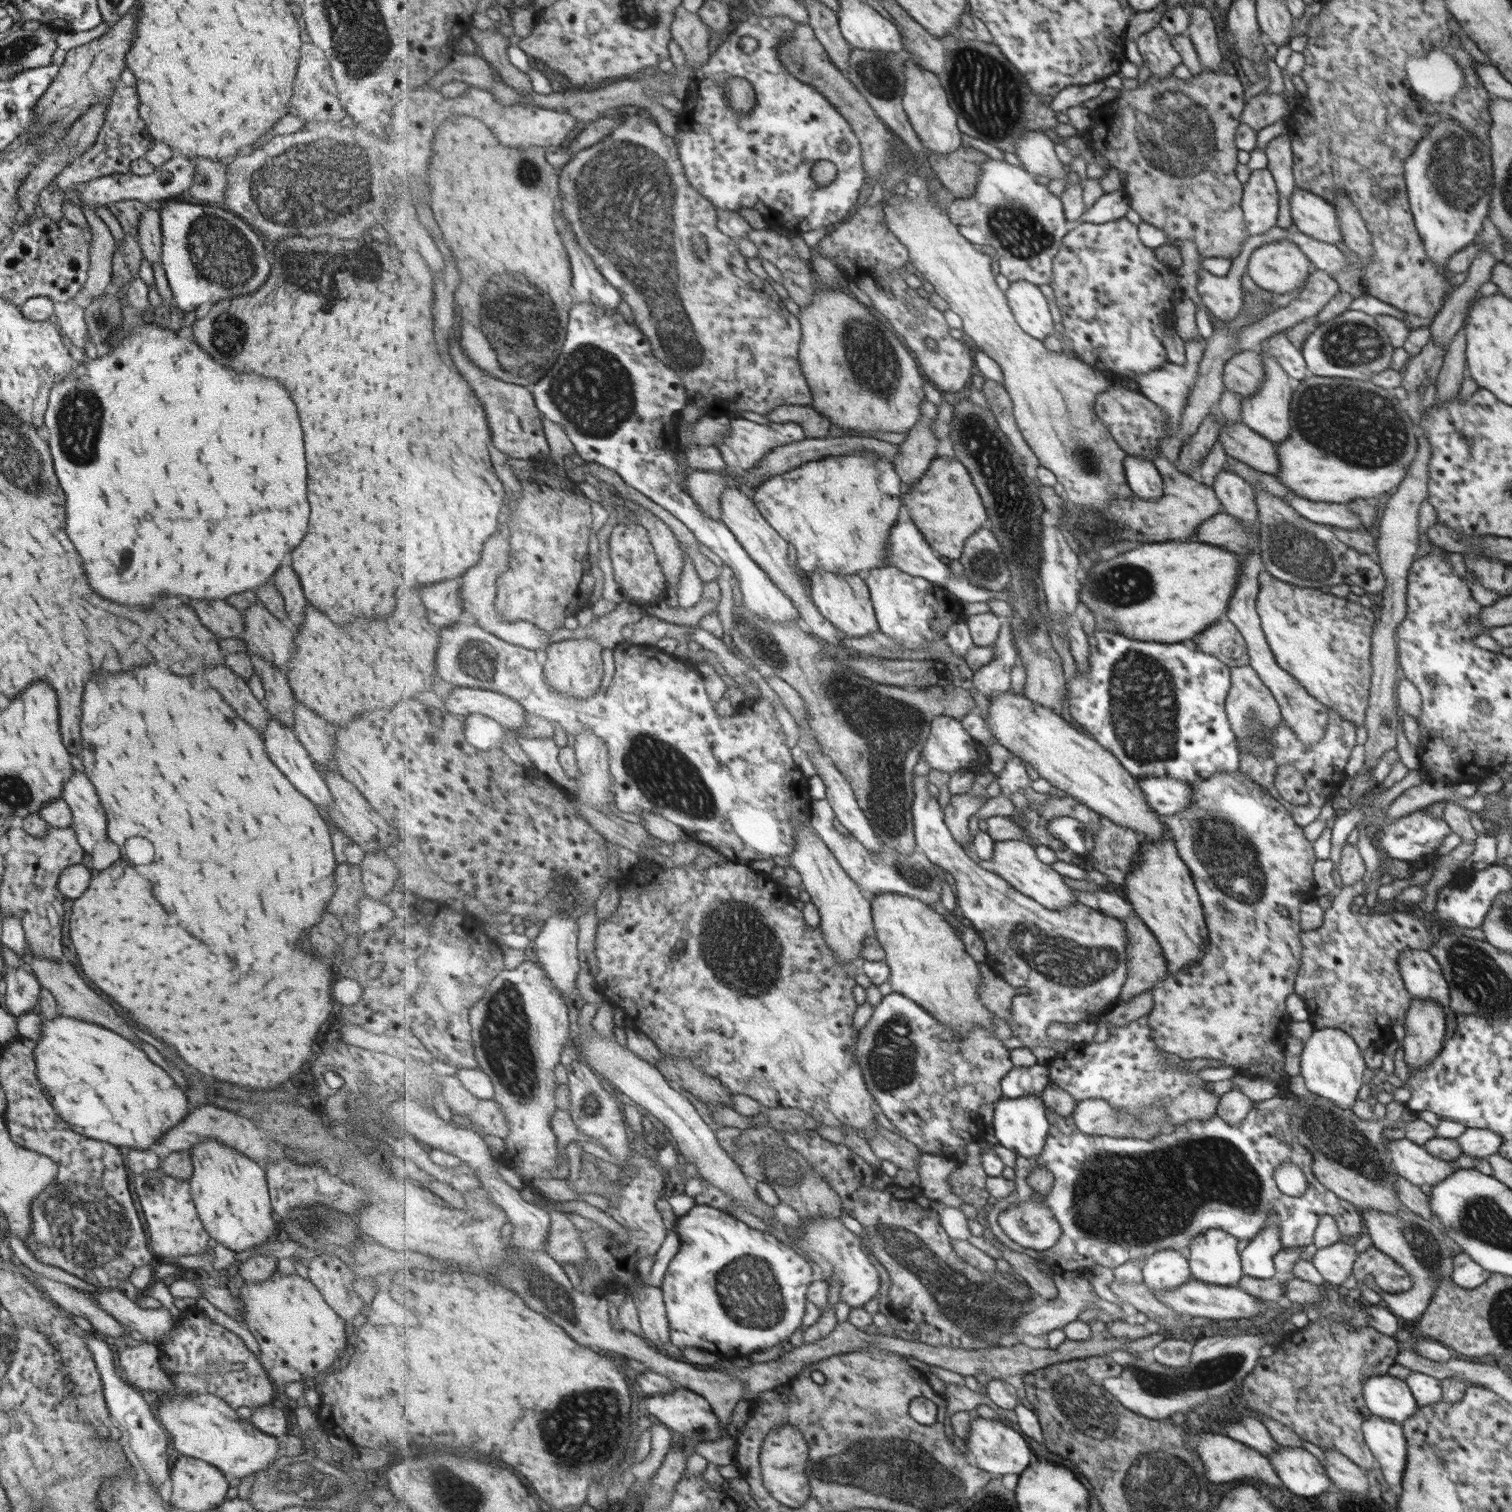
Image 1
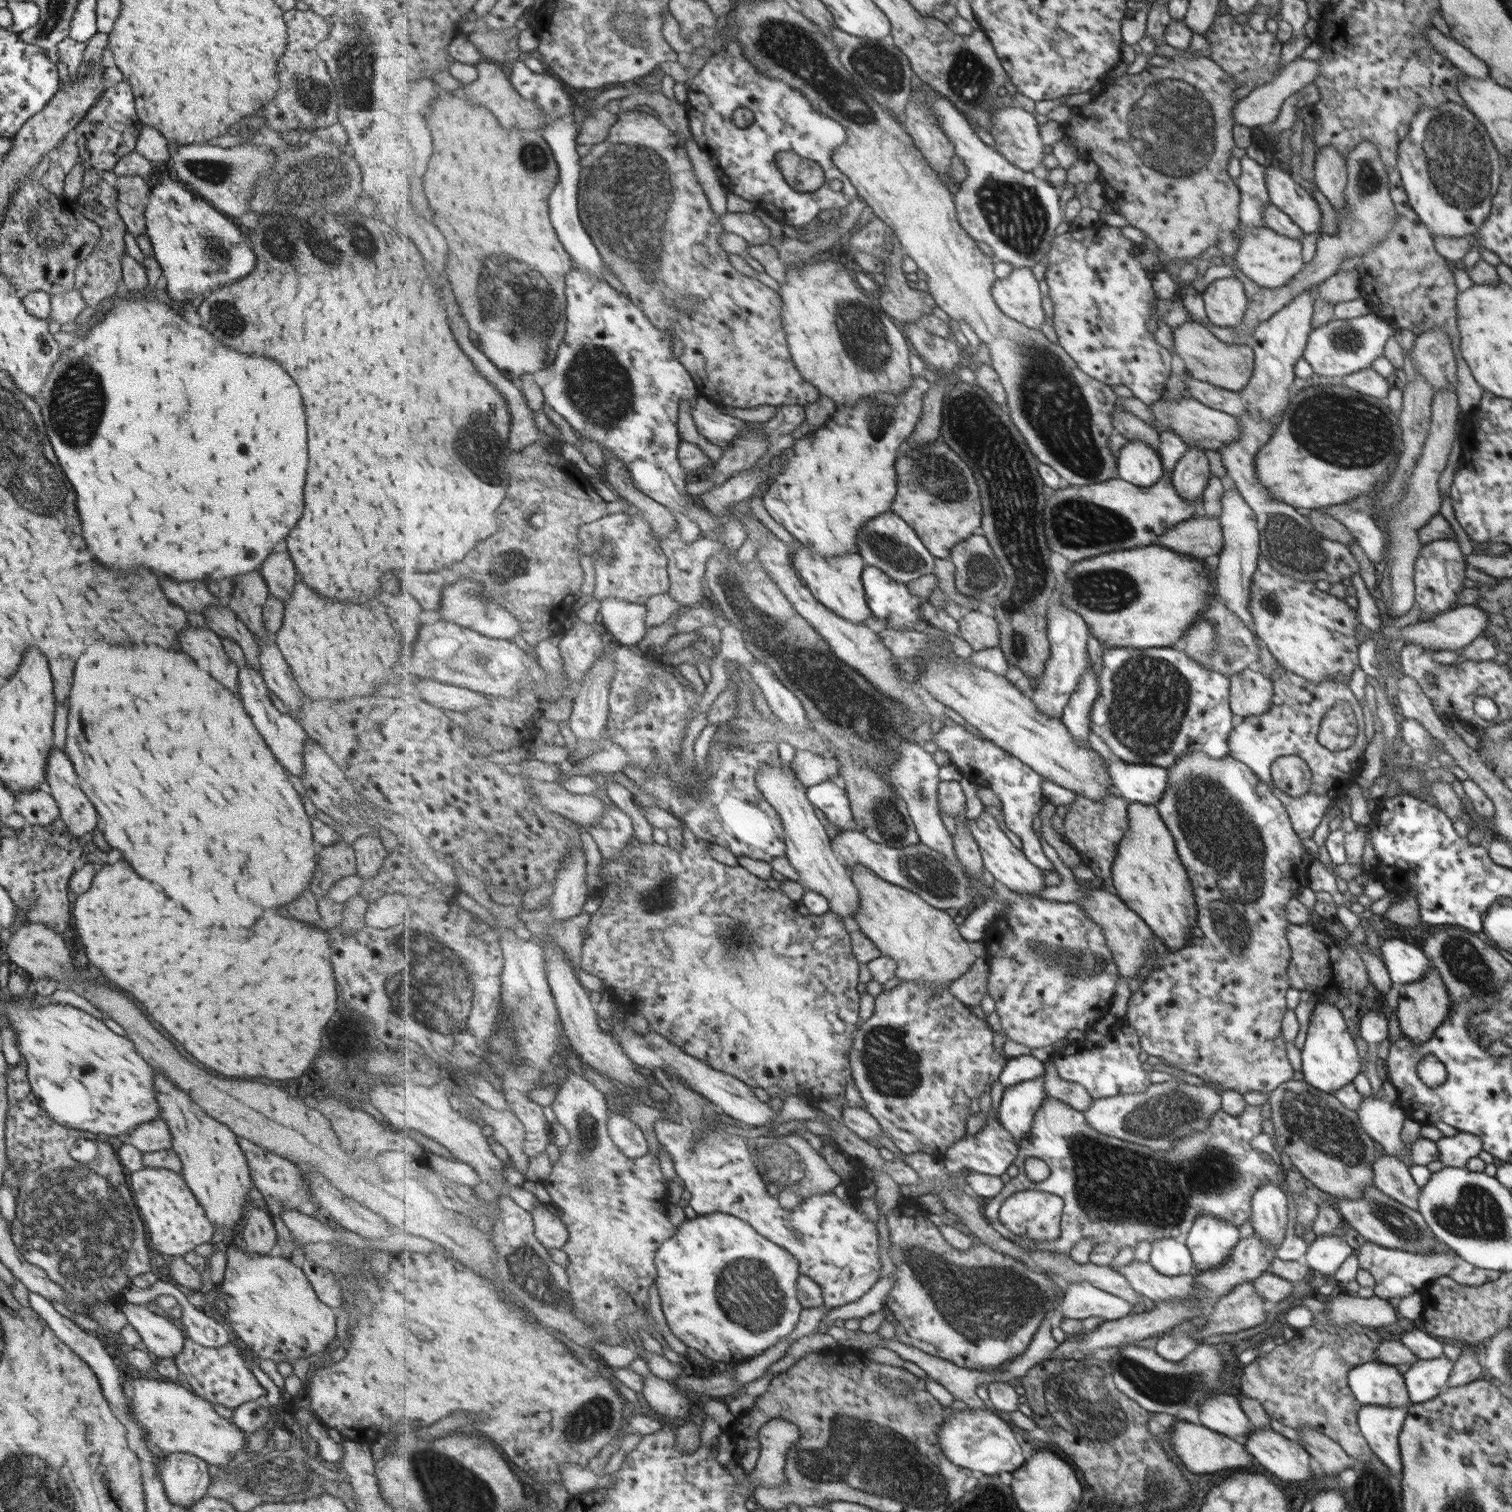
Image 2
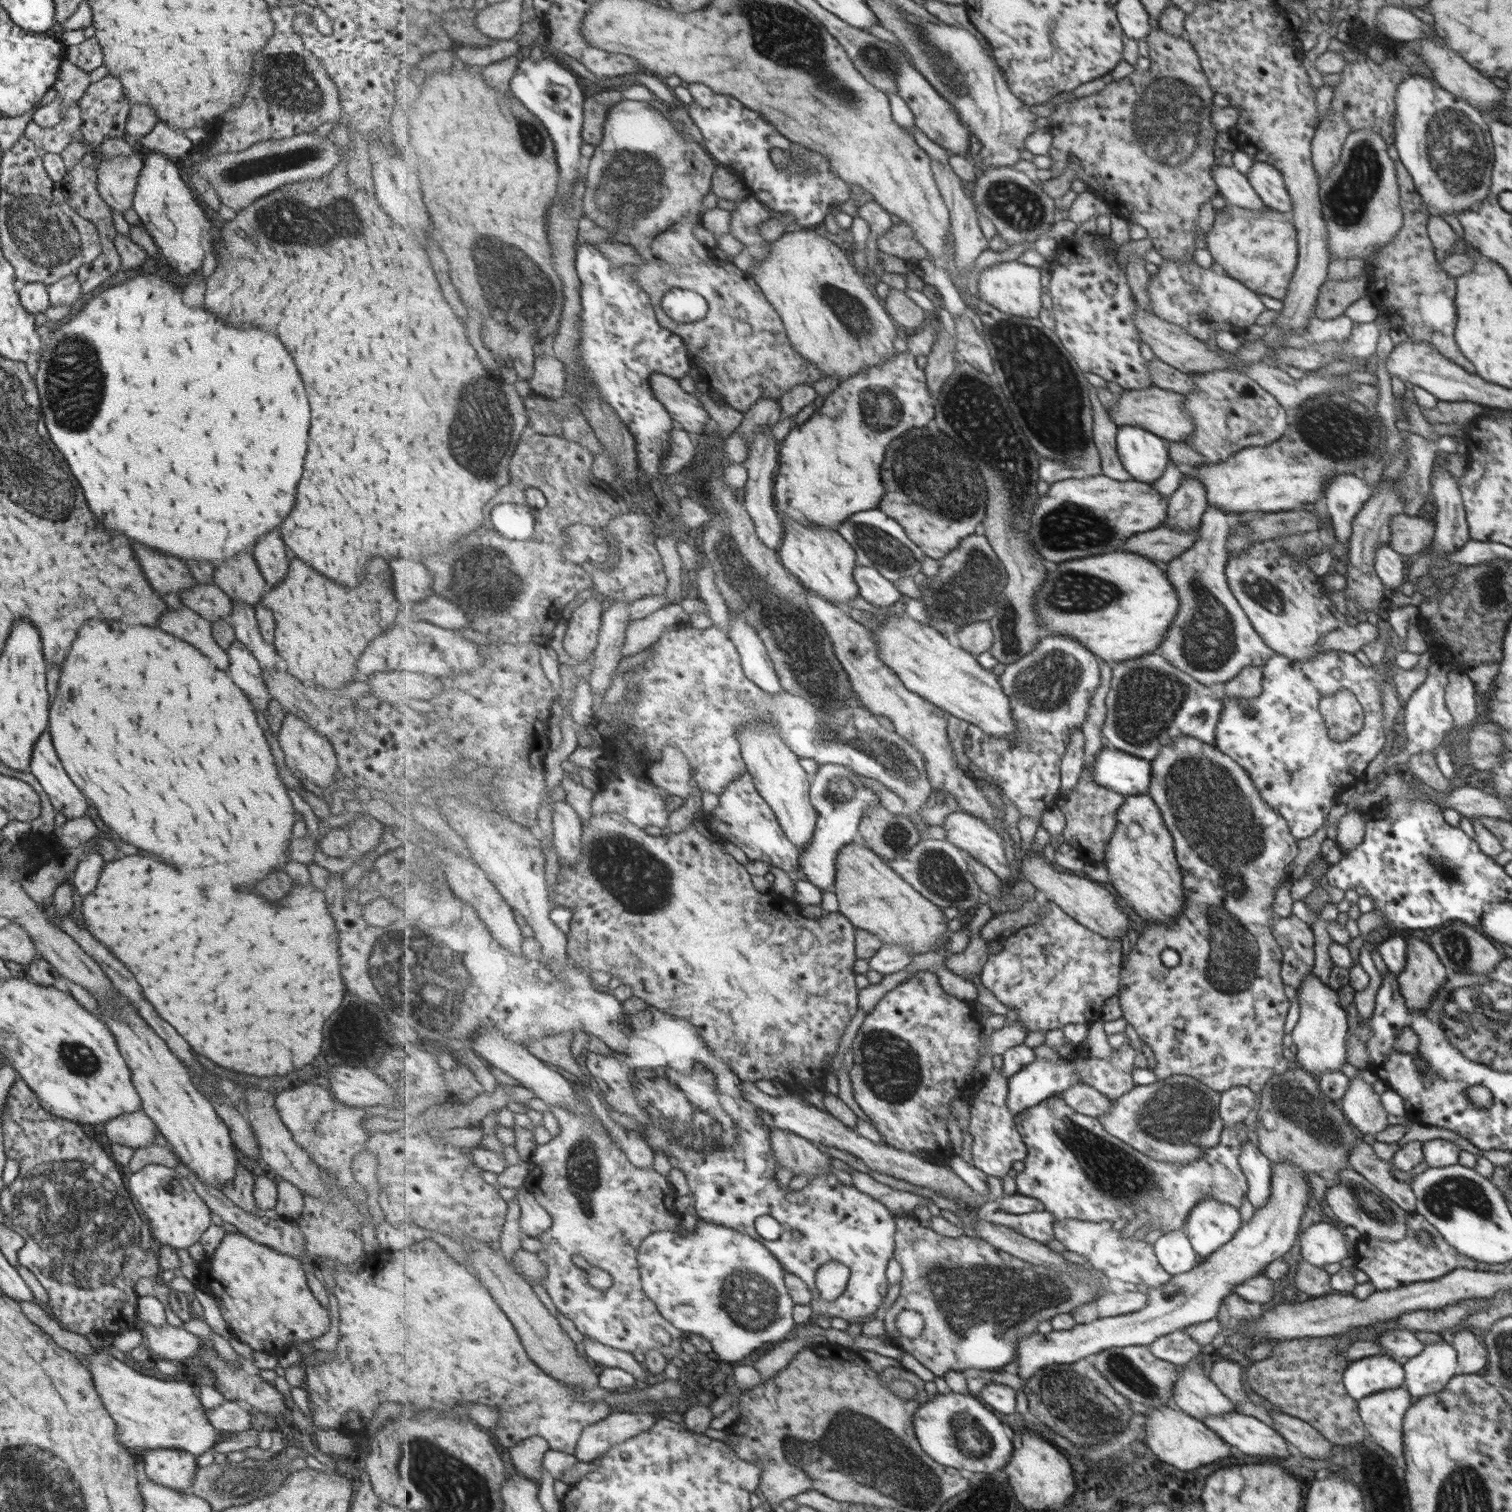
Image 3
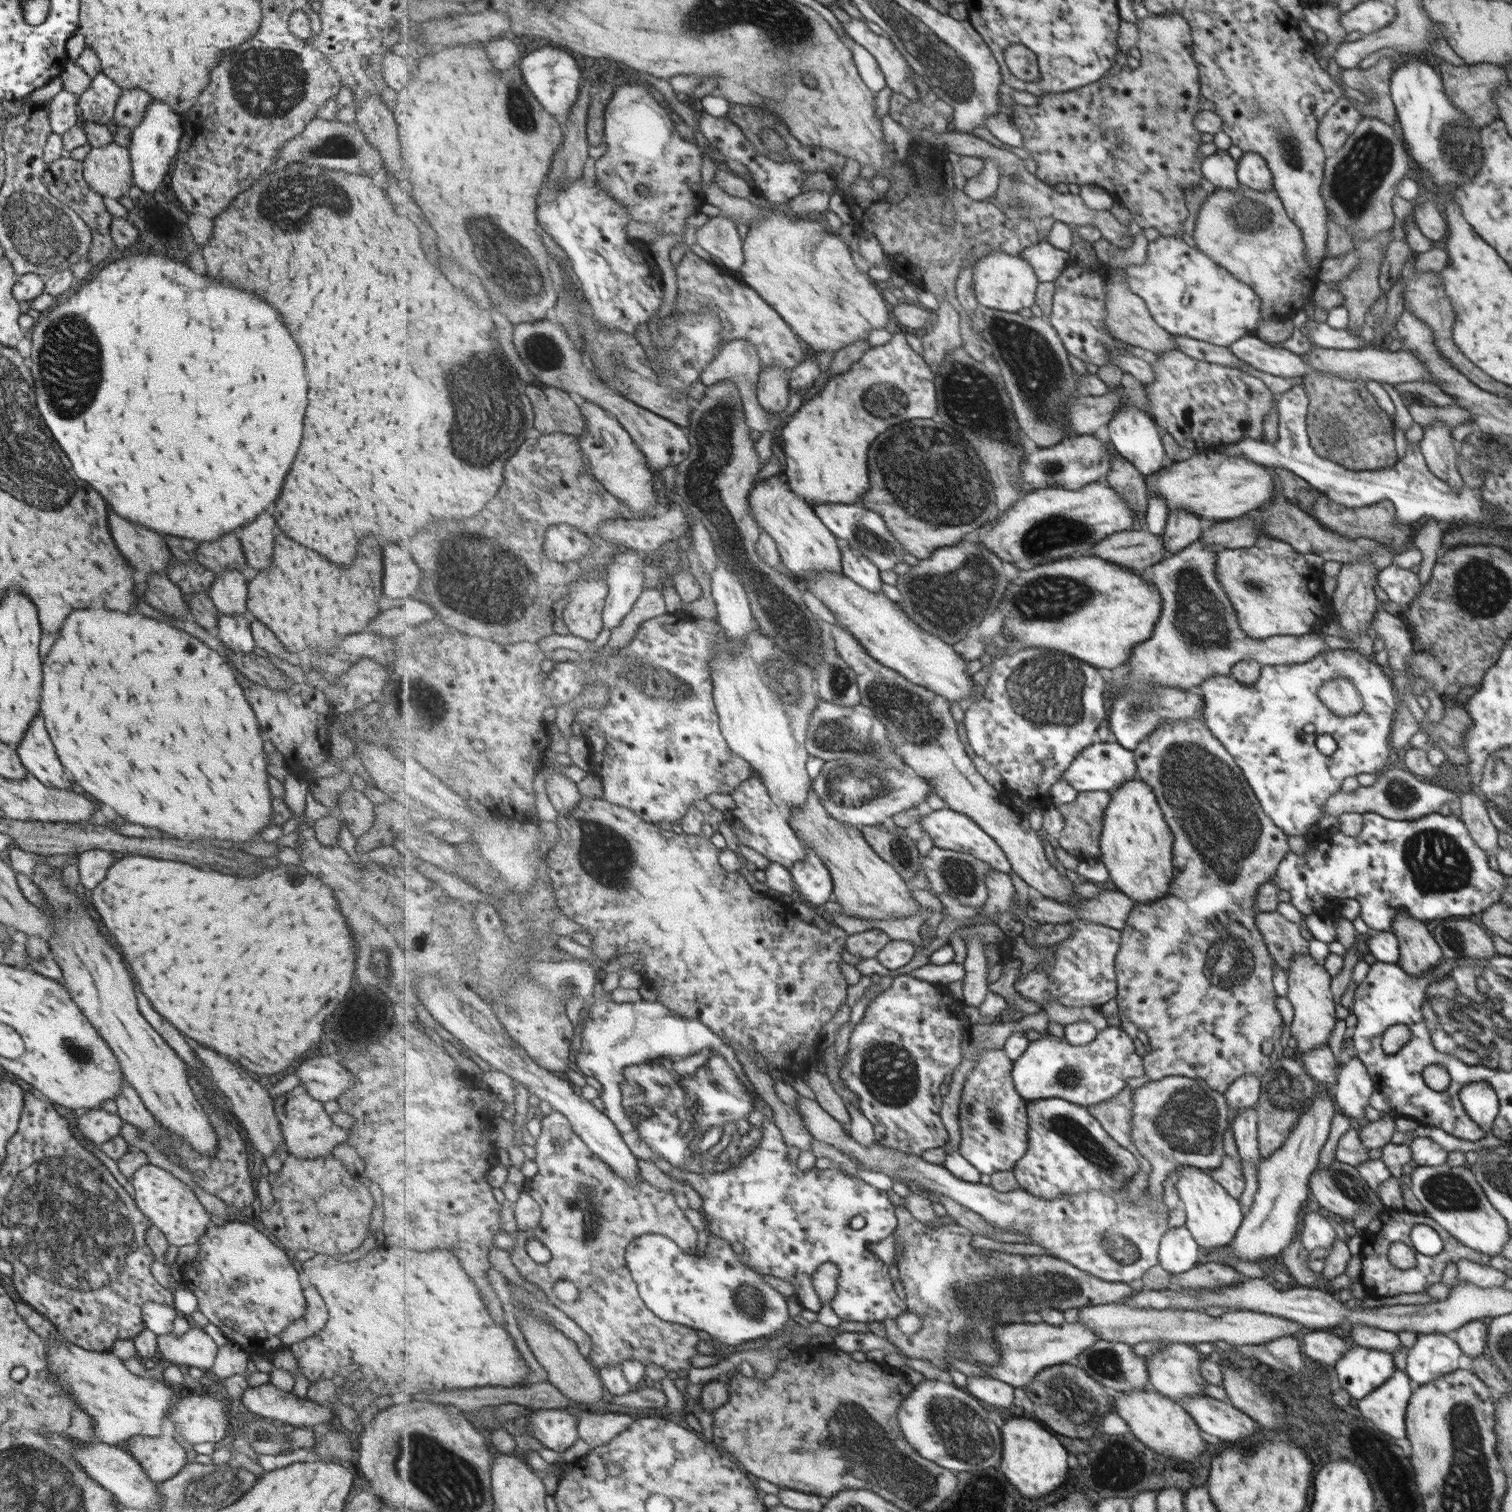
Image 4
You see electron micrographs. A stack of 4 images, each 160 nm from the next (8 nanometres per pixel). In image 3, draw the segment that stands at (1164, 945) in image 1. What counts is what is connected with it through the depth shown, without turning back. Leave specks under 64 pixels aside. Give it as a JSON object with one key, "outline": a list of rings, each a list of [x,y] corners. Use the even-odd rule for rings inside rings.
{"outline":[[[1149,795],[1127,796],[1117,808],[1115,818],[1102,860],[1108,882],[1143,921],[1170,925],[1181,912],[1184,888],[1180,866],[1173,856],[1173,840],[1164,825],[1161,810]]]}

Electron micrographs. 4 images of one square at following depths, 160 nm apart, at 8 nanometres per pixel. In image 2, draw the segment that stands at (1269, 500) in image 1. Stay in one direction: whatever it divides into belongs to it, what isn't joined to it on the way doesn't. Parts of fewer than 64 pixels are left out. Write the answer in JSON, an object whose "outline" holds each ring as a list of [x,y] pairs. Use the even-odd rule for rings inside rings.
{"outline":[[[1249,413],[1236,416],[1238,422],[1237,440],[1231,441],[1224,447],[1218,448],[1221,464],[1226,475],[1233,480],[1236,489],[1243,496],[1244,502],[1255,512],[1257,526],[1260,530],[1260,550],[1279,574],[1284,574],[1297,582],[1313,582],[1323,580],[1335,584],[1353,574],[1359,575],[1358,562],[1353,559],[1347,546],[1326,540],[1325,537],[1313,531],[1311,522],[1307,521],[1303,511],[1299,511],[1287,504],[1273,501],[1264,486],[1258,483],[1254,471],[1254,462],[1261,445],[1272,436],[1273,426],[1265,419],[1253,419]]]}

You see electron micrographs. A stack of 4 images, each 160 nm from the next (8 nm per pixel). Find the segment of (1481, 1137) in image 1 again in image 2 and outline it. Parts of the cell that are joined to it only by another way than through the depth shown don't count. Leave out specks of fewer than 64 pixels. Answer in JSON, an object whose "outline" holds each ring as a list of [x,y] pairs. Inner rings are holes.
{"outline":[[[1458,1133],[1450,1138],[1434,1142],[1437,1147],[1436,1159],[1443,1166],[1465,1167],[1468,1158],[1477,1156],[1481,1148],[1479,1137],[1469,1133]]]}

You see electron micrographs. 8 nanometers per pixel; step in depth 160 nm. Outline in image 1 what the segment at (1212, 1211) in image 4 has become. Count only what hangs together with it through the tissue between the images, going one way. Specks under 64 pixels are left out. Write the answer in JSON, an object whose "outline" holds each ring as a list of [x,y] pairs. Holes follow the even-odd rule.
{"outline":[[[1205,1229],[1188,1246],[1188,1268],[1195,1280],[1235,1286],[1241,1278],[1237,1240],[1221,1229]]]}

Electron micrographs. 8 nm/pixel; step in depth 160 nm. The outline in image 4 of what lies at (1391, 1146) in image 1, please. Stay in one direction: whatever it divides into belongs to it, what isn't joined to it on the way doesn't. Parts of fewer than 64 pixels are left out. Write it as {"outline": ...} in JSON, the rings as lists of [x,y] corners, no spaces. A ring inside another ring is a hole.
{"outline":[[[1344,1058],[1337,1071],[1333,1098],[1339,1112],[1354,1124],[1364,1117],[1363,1109],[1368,1105],[1367,1098],[1375,1087],[1365,1065],[1357,1058]]]}

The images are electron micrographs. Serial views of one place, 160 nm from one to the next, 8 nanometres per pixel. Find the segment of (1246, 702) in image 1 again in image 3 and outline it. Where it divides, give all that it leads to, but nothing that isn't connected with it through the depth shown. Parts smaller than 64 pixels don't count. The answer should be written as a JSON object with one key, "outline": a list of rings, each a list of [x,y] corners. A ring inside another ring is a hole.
{"outline":[[[1246,666],[1235,677],[1220,685],[1225,697],[1234,699],[1250,699],[1256,697],[1263,689],[1262,669],[1260,667]]]}

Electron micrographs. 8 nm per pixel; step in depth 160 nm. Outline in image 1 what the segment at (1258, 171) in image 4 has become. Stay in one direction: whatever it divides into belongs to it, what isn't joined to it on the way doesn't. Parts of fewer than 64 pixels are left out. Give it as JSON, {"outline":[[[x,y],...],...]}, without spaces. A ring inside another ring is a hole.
{"outline":[[[1294,187],[1288,205],[1292,224],[1305,236],[1332,245],[1342,240],[1335,207],[1319,195]]]}

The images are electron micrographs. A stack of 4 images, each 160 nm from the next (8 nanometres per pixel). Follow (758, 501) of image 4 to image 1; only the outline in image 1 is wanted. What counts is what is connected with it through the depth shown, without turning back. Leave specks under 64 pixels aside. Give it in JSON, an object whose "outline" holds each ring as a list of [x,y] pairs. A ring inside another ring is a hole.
{"outline":[[[817,570],[813,572],[810,590],[813,602],[819,607],[823,616],[830,620],[843,636],[867,638],[880,629],[876,607],[864,576],[859,576],[859,574],[841,576],[841,574],[829,574],[825,570]]]}

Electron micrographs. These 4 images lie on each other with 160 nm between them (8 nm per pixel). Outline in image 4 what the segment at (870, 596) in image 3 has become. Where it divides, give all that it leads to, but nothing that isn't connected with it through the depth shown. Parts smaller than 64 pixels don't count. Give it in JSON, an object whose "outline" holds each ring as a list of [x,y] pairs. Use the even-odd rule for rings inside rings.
{"outline":[[[841,539],[840,546],[844,556],[842,559],[843,574],[869,592],[883,593],[881,591],[883,580],[881,580],[881,574],[879,574],[880,568],[863,552],[851,548],[851,544],[847,540]]]}

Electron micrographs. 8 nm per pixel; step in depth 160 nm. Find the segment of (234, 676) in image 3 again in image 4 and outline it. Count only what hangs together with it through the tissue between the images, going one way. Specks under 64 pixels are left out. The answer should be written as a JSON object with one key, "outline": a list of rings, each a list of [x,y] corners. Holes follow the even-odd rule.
{"outline":[[[217,612],[214,634],[229,652],[253,653],[254,642],[250,633],[249,615],[226,615]]]}

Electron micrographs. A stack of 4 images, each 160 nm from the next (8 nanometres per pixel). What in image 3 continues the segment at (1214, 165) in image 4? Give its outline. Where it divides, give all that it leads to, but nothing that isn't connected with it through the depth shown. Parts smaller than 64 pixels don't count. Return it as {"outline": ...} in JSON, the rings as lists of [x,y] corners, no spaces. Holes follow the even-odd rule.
{"outline":[[[1213,166],[1213,182],[1227,204],[1255,211],[1269,209],[1233,166]]]}

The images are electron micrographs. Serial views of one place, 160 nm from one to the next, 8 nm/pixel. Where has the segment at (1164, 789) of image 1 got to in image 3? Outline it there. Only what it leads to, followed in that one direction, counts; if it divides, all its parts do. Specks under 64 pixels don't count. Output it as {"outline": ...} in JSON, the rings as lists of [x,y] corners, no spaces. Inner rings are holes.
{"outline":[[[1109,745],[1102,746],[1090,764],[1090,778],[1095,784],[1124,798],[1147,795],[1150,761],[1128,755]]]}

